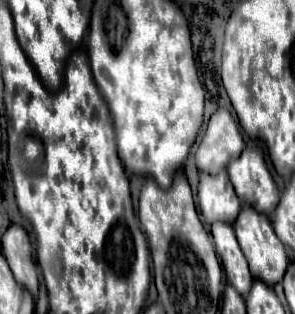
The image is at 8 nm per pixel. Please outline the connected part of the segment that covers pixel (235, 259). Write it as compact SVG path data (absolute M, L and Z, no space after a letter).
M214 223L210 227L210 233L214 237L216 251L220 255L222 267L226 271L226 281L242 295L246 297L252 287L252 275L246 263L246 257L242 255L242 249L238 247L236 235L232 227L226 227L226 223Z

